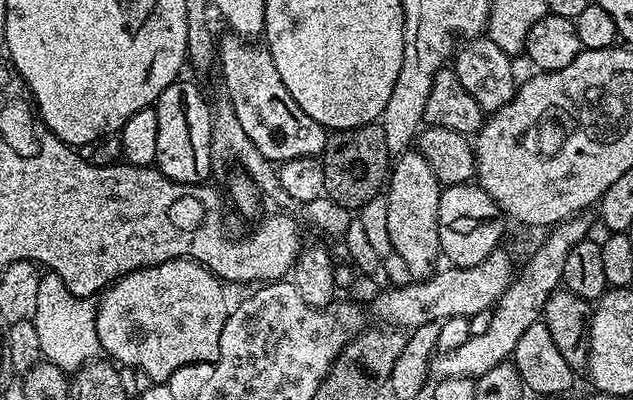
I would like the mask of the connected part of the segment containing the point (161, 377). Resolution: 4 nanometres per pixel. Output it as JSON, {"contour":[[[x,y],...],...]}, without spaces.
{"contour":[[[188,258],[168,260],[162,264],[150,264],[143,268],[136,268],[134,272],[124,273],[120,278],[112,281],[112,283],[100,293],[99,303],[96,305],[97,333],[99,334],[102,349],[104,349],[106,353],[110,352],[108,355],[112,357],[118,365],[124,366],[124,364],[126,364],[127,367],[133,368],[138,364],[138,366],[153,379],[150,380],[153,382],[165,382],[168,376],[175,375],[180,368],[185,368],[188,364],[212,365],[219,358],[219,338],[223,334],[223,326],[225,325],[227,315],[227,307],[225,308],[225,288],[226,285],[218,280],[204,264],[199,264],[197,261]]]}

